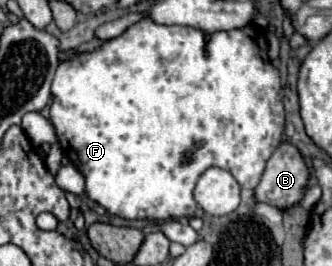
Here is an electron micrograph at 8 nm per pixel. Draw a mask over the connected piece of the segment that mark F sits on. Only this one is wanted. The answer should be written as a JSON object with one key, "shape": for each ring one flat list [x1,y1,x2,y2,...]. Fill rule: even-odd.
{"shape":[[142,20,130,26,124,34,102,42,92,52,80,52,64,62,60,62,54,82,52,82,52,104,50,104,50,122,56,130,58,142,64,156,84,174,86,190,84,194,106,208,106,212,126,218,126,220,146,220,146,222,168,222,180,218,192,218,196,212,196,200,192,196,196,180,210,166,228,170,244,190,254,190,260,182,270,154,280,146,284,134,284,104,282,104,282,86,280,70,272,66,268,58,268,40,266,30,248,24,234,30,218,30,208,40,204,40,202,30,190,26,160,26,152,20]]}

